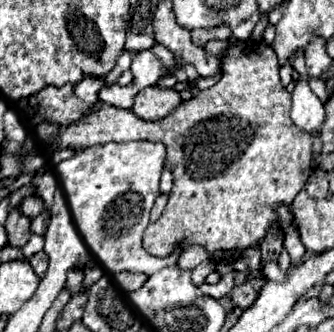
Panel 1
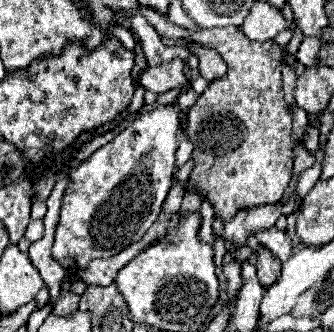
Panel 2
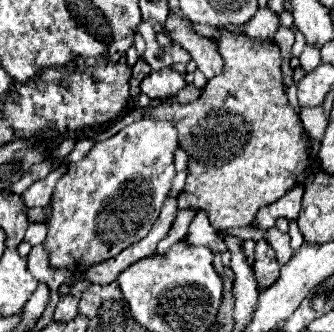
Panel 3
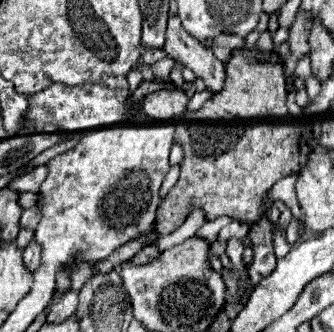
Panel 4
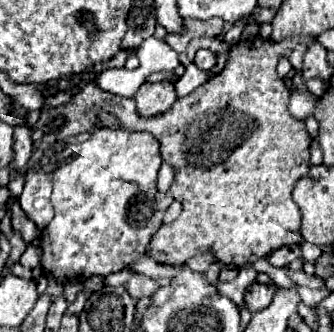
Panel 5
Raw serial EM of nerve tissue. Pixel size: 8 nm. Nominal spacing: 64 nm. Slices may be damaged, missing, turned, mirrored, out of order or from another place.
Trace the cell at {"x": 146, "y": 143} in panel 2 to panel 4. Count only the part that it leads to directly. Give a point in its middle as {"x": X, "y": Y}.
{"x": 106, "y": 190}

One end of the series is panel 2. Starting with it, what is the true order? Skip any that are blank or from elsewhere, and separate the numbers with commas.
2, 3, 4, 1, 5

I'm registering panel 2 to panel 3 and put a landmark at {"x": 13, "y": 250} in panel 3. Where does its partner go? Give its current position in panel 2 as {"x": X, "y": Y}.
{"x": 13, "y": 250}

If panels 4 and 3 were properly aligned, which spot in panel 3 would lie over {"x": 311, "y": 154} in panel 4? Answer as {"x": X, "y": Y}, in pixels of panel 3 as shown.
{"x": 313, "y": 174}

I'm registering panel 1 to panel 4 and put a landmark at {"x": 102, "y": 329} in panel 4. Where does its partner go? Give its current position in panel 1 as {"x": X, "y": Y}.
{"x": 117, "y": 324}

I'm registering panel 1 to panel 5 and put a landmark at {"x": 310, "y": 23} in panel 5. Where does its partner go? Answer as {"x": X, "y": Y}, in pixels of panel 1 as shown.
{"x": 313, "y": 31}

